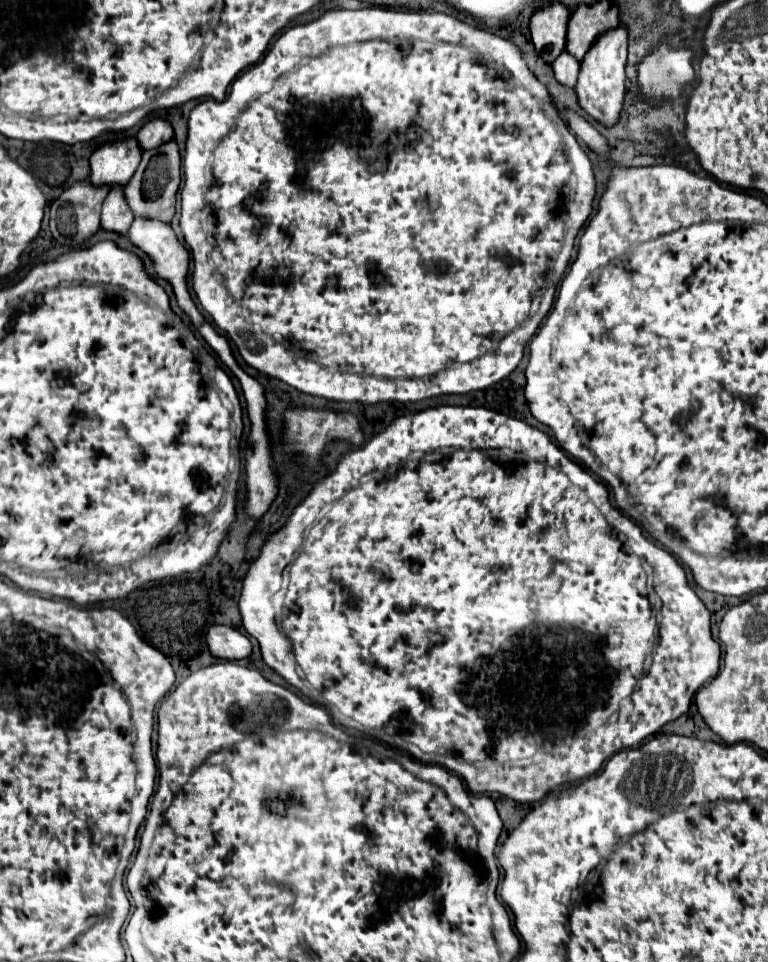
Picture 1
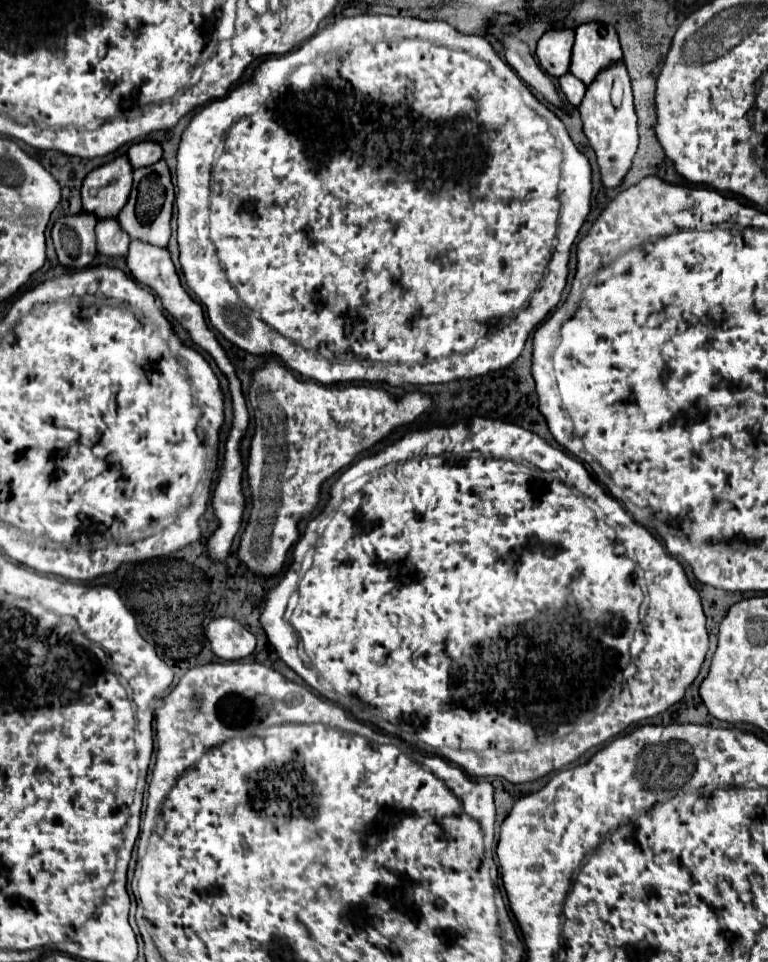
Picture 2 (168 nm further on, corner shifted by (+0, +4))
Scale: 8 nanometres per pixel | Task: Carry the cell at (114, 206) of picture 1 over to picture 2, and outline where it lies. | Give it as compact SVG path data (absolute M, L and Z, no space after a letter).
M99 220L97 222L97 250L107 256L127 256L129 236L117 224L117 220Z

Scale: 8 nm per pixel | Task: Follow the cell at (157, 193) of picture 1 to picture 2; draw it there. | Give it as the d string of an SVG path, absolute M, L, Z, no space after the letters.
M161 158L159 162L151 166L137 168L133 172L133 190L129 194L129 200L125 202L125 208L119 212L119 224L123 226L125 232L129 232L131 238L139 238L157 246L167 246L169 236L171 236L171 216L173 216L173 182L171 182L171 172Z

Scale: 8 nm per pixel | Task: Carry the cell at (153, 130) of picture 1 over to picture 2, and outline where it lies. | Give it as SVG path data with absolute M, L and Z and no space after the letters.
M145 140L145 142L133 144L133 146L129 148L127 156L129 156L129 162L133 164L133 168L149 166L149 164L155 164L157 160L161 160L163 148L161 148L161 144L155 142L155 140Z

